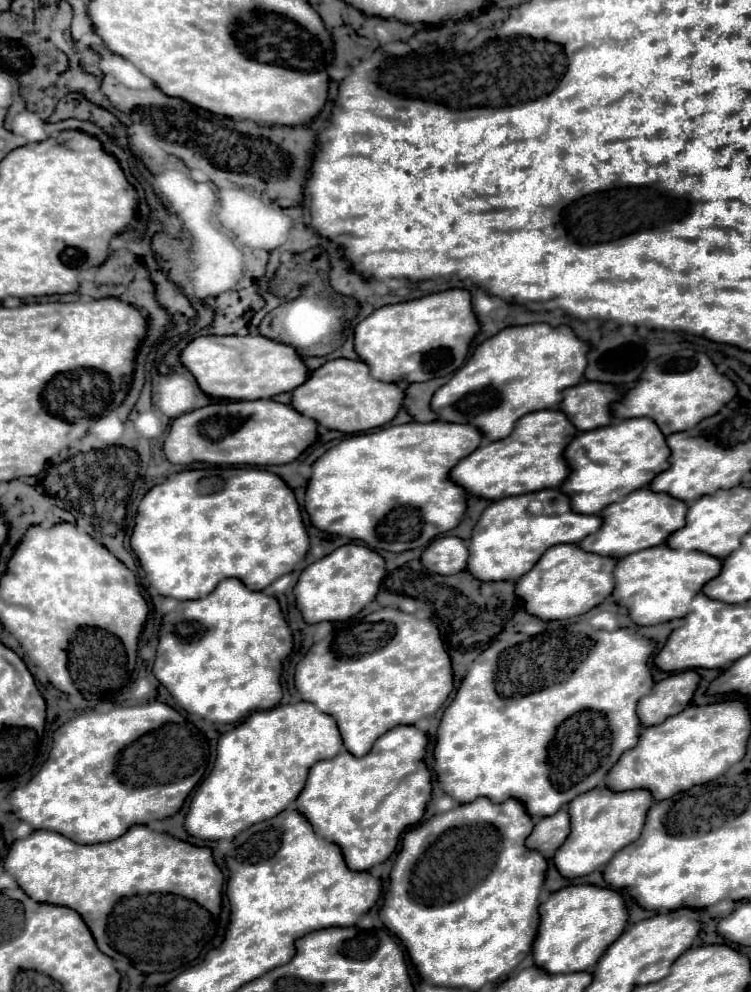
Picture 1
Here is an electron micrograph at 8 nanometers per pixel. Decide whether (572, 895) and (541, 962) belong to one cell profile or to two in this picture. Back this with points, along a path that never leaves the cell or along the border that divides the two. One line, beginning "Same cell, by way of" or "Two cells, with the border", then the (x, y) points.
Same cell, by way of (544, 932)

